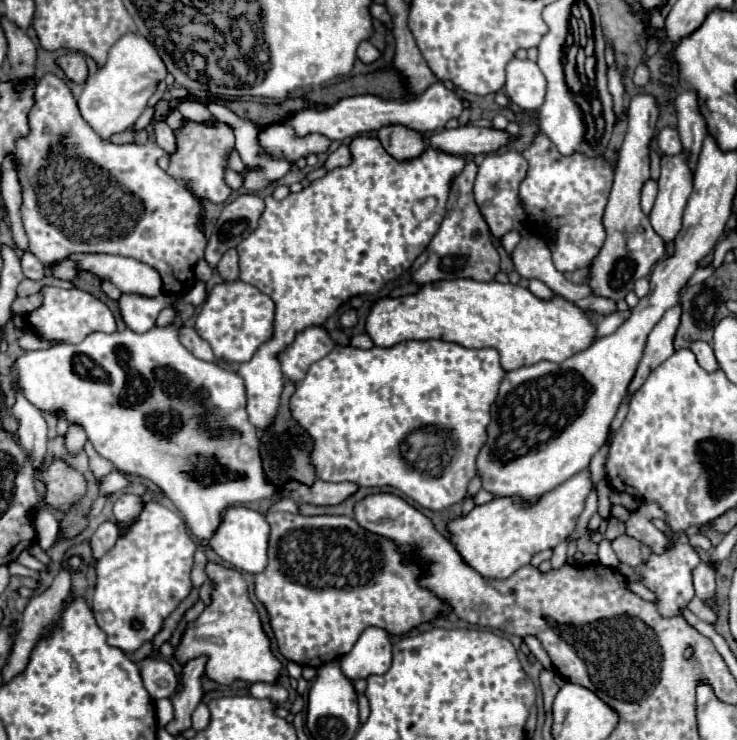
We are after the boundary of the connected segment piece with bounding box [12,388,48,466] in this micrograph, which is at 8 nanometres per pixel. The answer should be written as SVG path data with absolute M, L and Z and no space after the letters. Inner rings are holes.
M20 388L14 392L16 402L12 406L12 414L18 420L18 442L28 452L34 466L42 466L48 442L46 420L42 412L36 410L36 406L32 406L22 394L24 392Z

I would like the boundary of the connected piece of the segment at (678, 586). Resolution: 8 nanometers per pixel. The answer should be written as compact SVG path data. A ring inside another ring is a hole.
M686 536L670 538L670 540L674 542L672 550L664 552L662 556L652 554L652 558L648 560L648 564L636 568L636 572L642 576L642 584L646 584L658 596L658 610L660 610L662 616L678 616L680 608L686 608L686 604L694 596L690 572L692 572L694 566L700 564L700 558L694 552L694 548L688 544Z

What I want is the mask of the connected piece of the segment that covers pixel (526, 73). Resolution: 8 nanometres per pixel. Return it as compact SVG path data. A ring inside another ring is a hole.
M512 60L506 66L506 94L522 110L540 110L546 94L546 78L532 60Z

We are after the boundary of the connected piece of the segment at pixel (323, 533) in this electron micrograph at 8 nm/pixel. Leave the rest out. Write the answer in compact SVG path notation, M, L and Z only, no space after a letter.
M270 512L270 514L266 514L266 522L270 524L268 566L260 574L254 574L254 594L264 604L266 612L270 616L270 626L272 626L274 636L276 636L278 650L286 660L292 660L300 666L320 668L320 666L334 662L334 660L342 658L344 654L348 654L348 650L352 650L352 646L356 644L356 638L360 638L360 634L368 626L382 628L388 634L404 636L412 628L420 626L422 622L446 618L452 612L448 602L440 602L440 598L436 598L436 594L432 594L430 590L424 590L420 586L420 582L416 582L416 578L420 578L420 574L416 574L416 566L404 566L404 562L420 562L420 558L404 558L404 554L400 554L400 548L396 546L396 542L392 542L390 538L380 538L378 534L368 534L368 530L364 530L354 518L348 518L348 516L312 516L310 518L310 516L302 516L302 514L290 514L290 512Z

